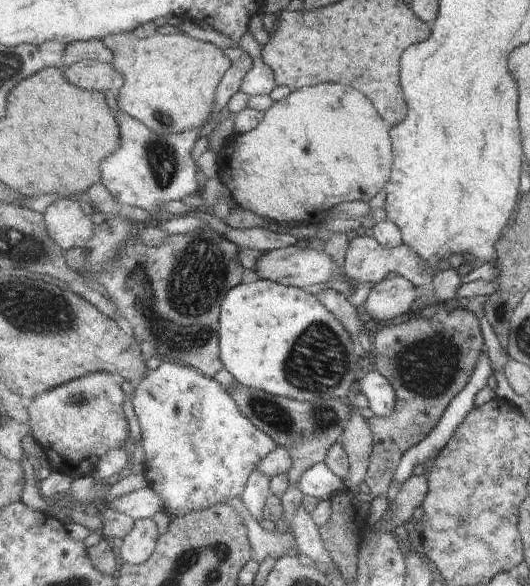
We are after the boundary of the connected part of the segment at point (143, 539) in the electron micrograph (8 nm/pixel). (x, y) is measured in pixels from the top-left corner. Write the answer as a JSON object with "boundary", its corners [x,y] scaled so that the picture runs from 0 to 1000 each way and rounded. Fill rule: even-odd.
{"boundary":[[[287,884],[257,887],[251,906],[240,913],[232,933],[223,940],[225,951],[243,964],[274,961],[289,947],[302,916],[296,892]]]}

